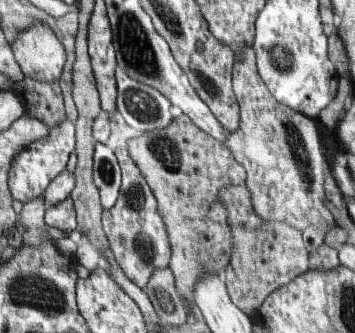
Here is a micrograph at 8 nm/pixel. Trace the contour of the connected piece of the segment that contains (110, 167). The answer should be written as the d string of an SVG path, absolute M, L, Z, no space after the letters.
M95 142L93 153L94 183L99 189L103 209L110 209L117 203L121 189L121 166L116 152L108 146Z

